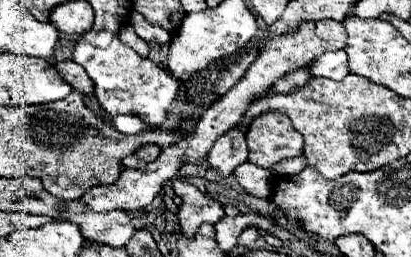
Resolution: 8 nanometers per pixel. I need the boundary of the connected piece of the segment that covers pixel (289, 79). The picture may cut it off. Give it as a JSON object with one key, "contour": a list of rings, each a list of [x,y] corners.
{"contour":[[[309,67],[295,69],[295,71],[287,73],[287,77],[279,79],[279,83],[275,85],[275,91],[273,91],[273,93],[289,93],[289,91],[297,91],[297,89],[301,89],[309,79],[311,79]]]}

